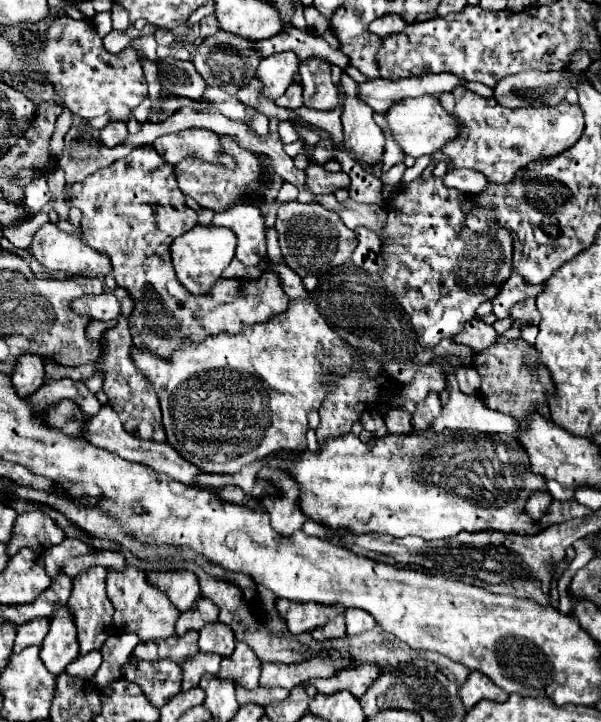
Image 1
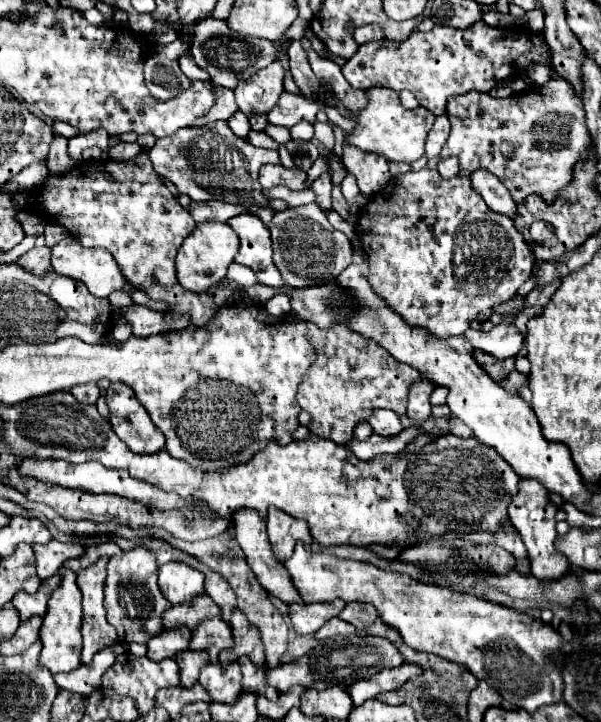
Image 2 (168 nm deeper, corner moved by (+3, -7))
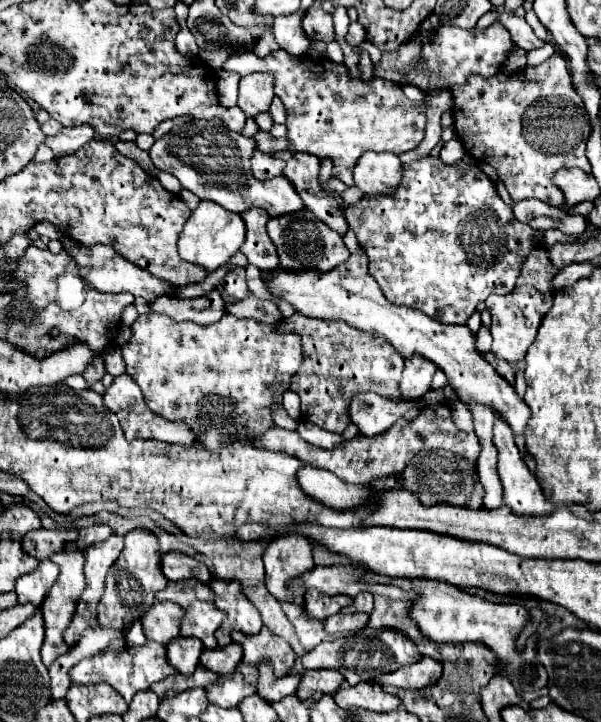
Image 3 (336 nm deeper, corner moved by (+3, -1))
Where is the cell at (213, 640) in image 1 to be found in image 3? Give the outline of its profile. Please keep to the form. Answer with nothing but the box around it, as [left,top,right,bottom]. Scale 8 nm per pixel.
[181,602,225,648]

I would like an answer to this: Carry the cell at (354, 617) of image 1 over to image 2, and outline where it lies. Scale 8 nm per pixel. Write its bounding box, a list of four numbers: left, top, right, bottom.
[339,602,377,630]

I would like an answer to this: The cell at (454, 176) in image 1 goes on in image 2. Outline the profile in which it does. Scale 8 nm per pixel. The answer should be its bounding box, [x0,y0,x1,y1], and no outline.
[471,170,517,218]

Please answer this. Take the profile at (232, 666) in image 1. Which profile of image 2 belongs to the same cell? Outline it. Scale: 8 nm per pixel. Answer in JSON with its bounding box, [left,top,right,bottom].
[231,608,265,664]

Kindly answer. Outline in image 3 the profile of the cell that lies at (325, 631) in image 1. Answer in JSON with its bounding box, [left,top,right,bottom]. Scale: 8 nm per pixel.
[323,614,367,634]

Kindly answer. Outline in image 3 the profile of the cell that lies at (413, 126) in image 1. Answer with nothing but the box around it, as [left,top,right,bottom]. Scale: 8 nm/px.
[223,50,425,186]

